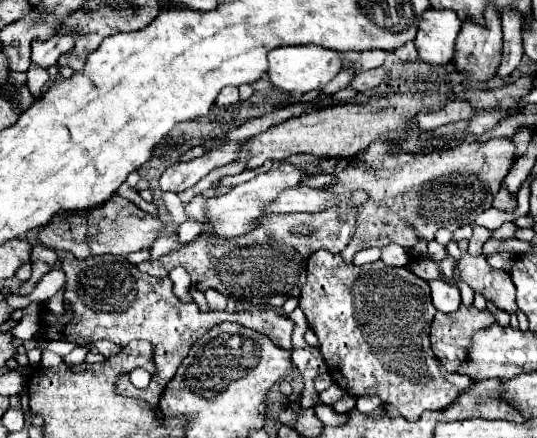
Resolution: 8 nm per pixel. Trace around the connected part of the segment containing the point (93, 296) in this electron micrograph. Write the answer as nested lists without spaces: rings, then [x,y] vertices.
[[[72,253],[60,255],[60,265],[66,273],[66,301],[72,303],[70,309],[64,311],[64,315],[56,317],[48,309],[44,309],[42,315],[42,337],[44,339],[66,339],[74,341],[78,345],[90,345],[100,339],[108,339],[120,347],[128,345],[132,339],[146,339],[154,345],[154,365],[156,375],[142,395],[142,399],[156,407],[158,397],[162,389],[166,387],[168,379],[172,379],[172,373],[176,373],[182,359],[188,355],[188,349],[214,325],[222,321],[234,321],[248,329],[260,331],[268,335],[274,345],[282,349],[292,349],[292,329],[294,323],[280,315],[274,309],[254,309],[254,311],[200,311],[194,301],[182,303],[174,291],[172,281],[168,277],[156,279],[142,271],[138,271],[134,265],[126,263],[126,257],[112,257],[112,255],[100,255],[90,259],[76,259]]]

